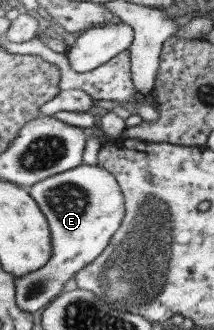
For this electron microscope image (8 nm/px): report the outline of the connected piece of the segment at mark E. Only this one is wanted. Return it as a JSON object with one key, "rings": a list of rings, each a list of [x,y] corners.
{"rings":[[[86,162],[82,165],[51,176],[27,189],[50,221],[55,248],[45,267],[23,275],[22,278],[16,277],[17,301],[19,308],[24,311],[37,312],[51,304],[77,272],[81,272],[103,254],[125,220],[125,196],[118,179],[101,166]]]}

